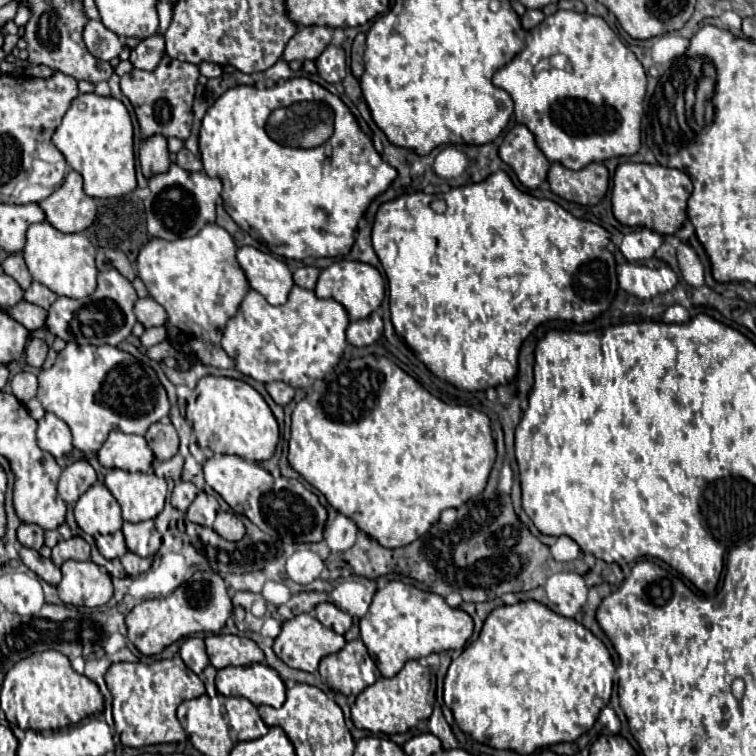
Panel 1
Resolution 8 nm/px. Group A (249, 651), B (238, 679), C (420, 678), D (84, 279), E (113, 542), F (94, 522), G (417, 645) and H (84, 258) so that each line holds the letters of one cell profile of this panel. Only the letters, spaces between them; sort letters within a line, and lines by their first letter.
A
B
C
D H
E
F
G

